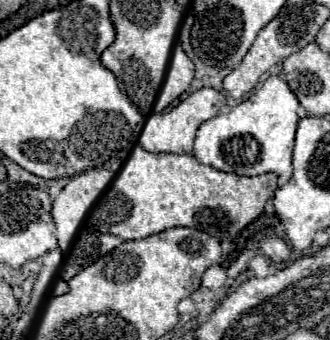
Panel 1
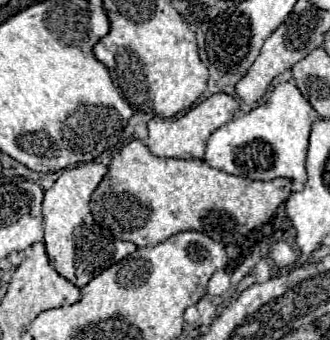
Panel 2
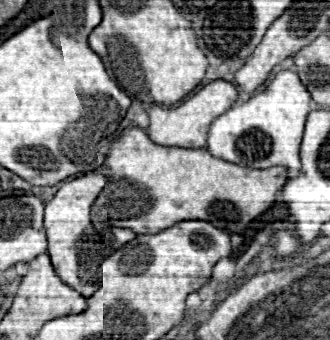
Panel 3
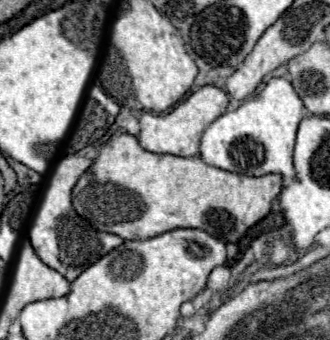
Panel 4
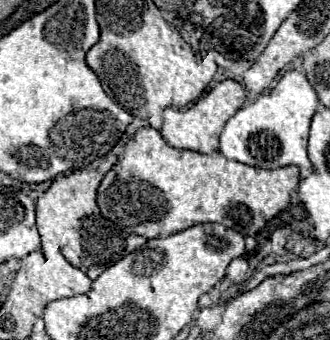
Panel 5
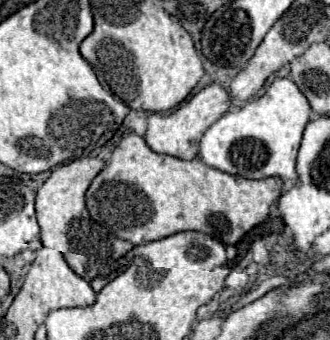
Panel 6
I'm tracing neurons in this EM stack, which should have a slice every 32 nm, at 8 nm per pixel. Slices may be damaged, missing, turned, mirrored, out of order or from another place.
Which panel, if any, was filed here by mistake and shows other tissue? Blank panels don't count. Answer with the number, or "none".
none

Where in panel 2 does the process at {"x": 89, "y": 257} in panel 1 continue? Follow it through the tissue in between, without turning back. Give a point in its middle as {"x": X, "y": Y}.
{"x": 78, "y": 249}

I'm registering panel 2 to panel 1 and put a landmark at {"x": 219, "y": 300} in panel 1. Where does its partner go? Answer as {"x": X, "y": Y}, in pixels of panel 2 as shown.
{"x": 223, "y": 307}

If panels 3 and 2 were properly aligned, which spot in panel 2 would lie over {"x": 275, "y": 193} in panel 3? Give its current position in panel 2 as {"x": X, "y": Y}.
{"x": 279, "y": 205}

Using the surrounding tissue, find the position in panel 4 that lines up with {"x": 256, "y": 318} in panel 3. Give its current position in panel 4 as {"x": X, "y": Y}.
{"x": 249, "y": 326}

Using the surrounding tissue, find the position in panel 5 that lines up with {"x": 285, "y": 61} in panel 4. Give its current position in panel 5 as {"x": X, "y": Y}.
{"x": 299, "y": 54}

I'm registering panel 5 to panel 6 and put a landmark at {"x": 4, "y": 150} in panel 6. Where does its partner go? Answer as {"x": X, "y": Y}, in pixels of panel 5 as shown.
{"x": 4, "y": 159}

